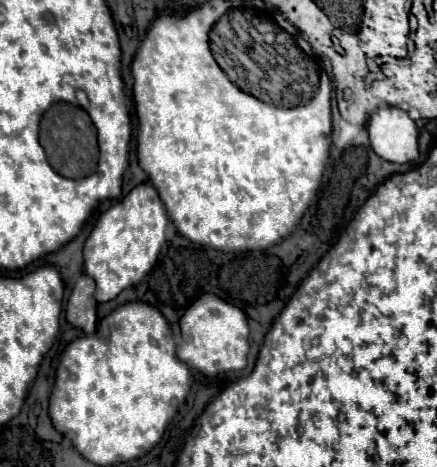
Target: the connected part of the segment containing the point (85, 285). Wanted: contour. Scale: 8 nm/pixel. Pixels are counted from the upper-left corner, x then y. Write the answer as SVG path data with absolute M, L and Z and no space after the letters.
M80 275L72 295L66 305L66 319L70 325L82 329L86 335L96 333L96 301L94 301L96 283L88 275Z

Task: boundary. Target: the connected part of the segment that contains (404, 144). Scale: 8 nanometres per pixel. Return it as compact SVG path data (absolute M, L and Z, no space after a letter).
M380 107L370 115L368 123L368 135L370 145L374 153L390 163L408 163L418 157L418 129L414 121L408 117L408 113L400 107Z

